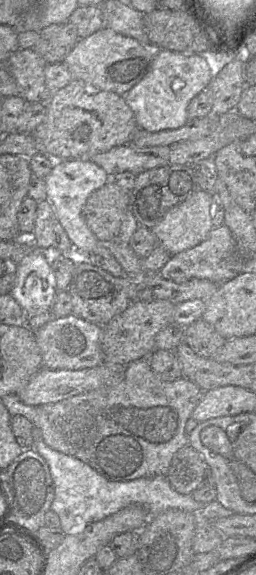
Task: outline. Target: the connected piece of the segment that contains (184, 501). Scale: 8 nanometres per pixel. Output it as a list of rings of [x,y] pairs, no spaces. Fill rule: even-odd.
[[[36,427],[34,449],[46,460],[50,468],[55,491],[50,509],[59,516],[60,527],[66,535],[77,534],[88,524],[103,520],[130,505],[143,506],[150,517],[170,509],[192,512],[207,520],[227,518],[236,514],[216,500],[202,504],[195,501],[191,495],[177,493],[166,476],[138,478],[128,482],[109,481],[85,462],[49,447]]]

